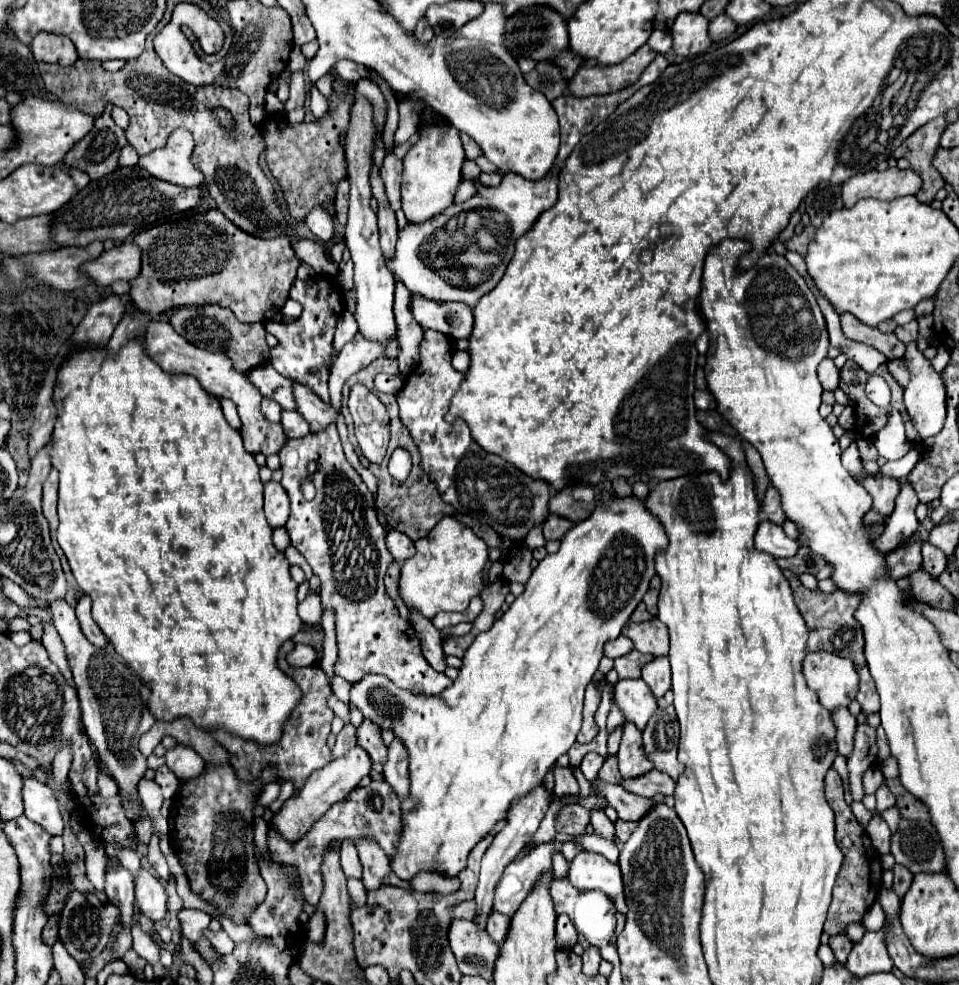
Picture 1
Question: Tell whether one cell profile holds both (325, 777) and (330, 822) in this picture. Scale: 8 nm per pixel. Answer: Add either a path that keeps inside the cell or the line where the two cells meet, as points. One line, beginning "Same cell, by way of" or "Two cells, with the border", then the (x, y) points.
Two cells, with the border (277, 832), (287, 841), (297, 842), (315, 824), (315, 821), (318, 821), (328, 811), (328, 808), (345, 799), (353, 789), (358, 788)

